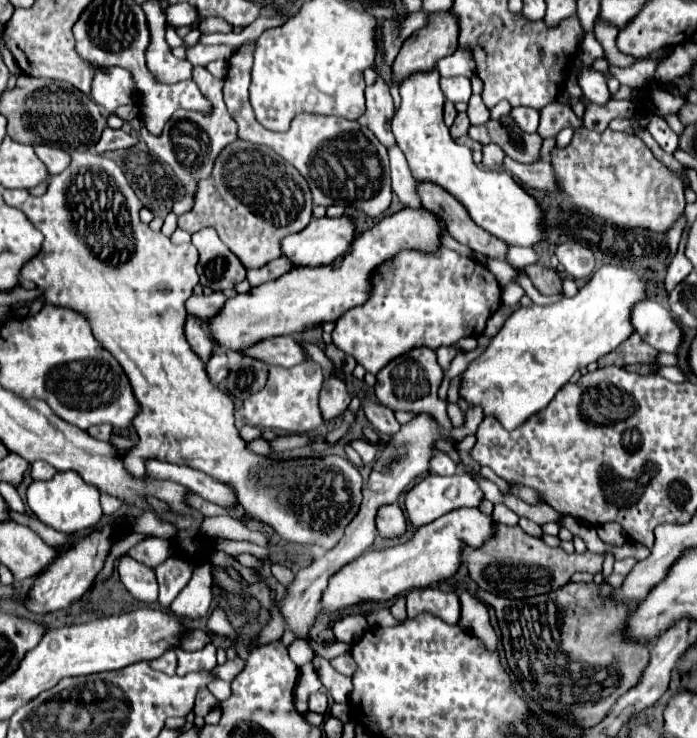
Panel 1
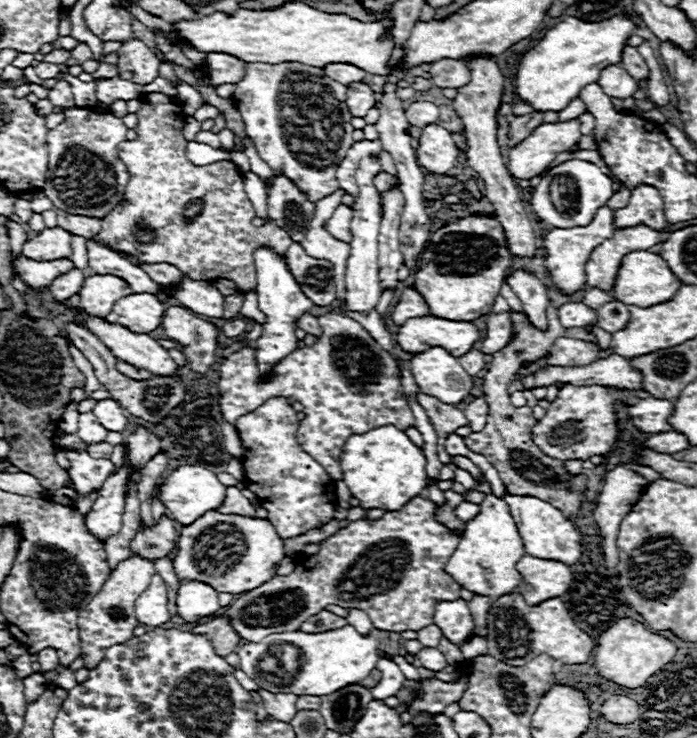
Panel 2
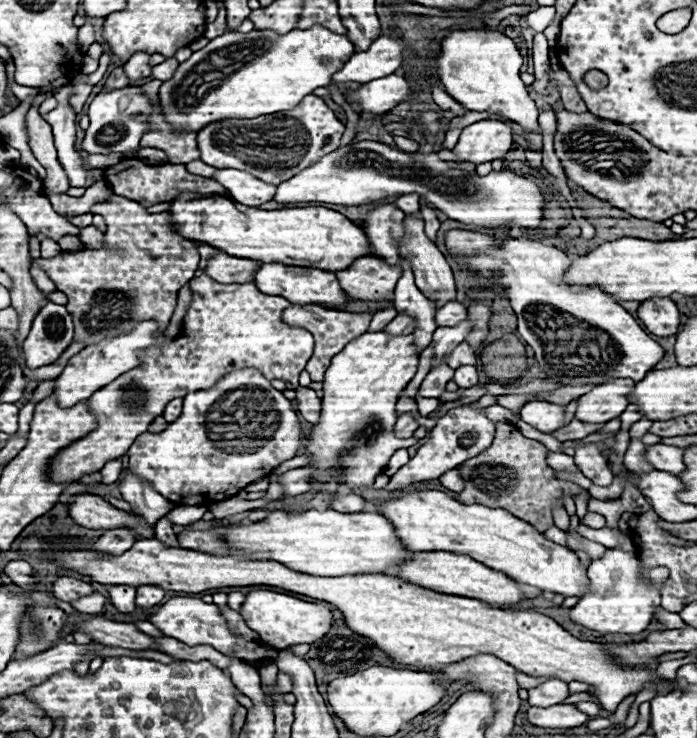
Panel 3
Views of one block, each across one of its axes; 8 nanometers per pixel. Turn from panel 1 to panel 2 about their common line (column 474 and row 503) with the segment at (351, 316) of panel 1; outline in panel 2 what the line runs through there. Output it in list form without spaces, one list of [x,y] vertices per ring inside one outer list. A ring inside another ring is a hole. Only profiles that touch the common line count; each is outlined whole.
[[[270,398],[258,410],[242,416],[236,424],[244,448],[242,466],[246,470],[246,488],[260,498],[260,506],[268,512],[268,520],[284,540],[328,522],[334,518],[334,508],[338,504],[334,480],[330,480],[326,470],[296,442],[296,430],[300,426],[296,416],[298,412],[290,408],[286,398]]]

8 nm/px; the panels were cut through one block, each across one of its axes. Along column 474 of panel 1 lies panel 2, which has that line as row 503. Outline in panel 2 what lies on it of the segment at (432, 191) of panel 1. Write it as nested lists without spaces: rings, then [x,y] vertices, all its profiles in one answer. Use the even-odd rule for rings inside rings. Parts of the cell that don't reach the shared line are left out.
[[[230,486],[226,490],[226,502],[218,508],[222,514],[240,514],[240,516],[250,516],[256,518],[256,510],[248,498],[242,496],[242,492],[236,486]]]

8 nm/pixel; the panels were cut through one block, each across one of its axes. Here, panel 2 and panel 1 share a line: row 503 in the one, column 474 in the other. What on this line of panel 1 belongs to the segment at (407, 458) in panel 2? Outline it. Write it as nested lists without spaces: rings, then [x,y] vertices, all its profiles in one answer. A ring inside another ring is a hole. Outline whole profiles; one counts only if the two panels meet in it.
[[[602,266],[586,282],[586,286],[578,290],[574,298],[562,298],[560,302],[554,302],[550,306],[532,304],[530,308],[518,308],[506,320],[502,330],[490,340],[488,348],[460,374],[460,398],[466,400],[470,406],[482,406],[484,416],[494,414],[494,418],[498,418],[498,422],[506,430],[514,430],[516,426],[526,422],[526,418],[534,416],[538,410],[544,410],[574,372],[612,352],[634,332],[630,324],[630,310],[636,302],[646,298],[644,288],[644,278],[634,270],[626,270],[620,266]]]

